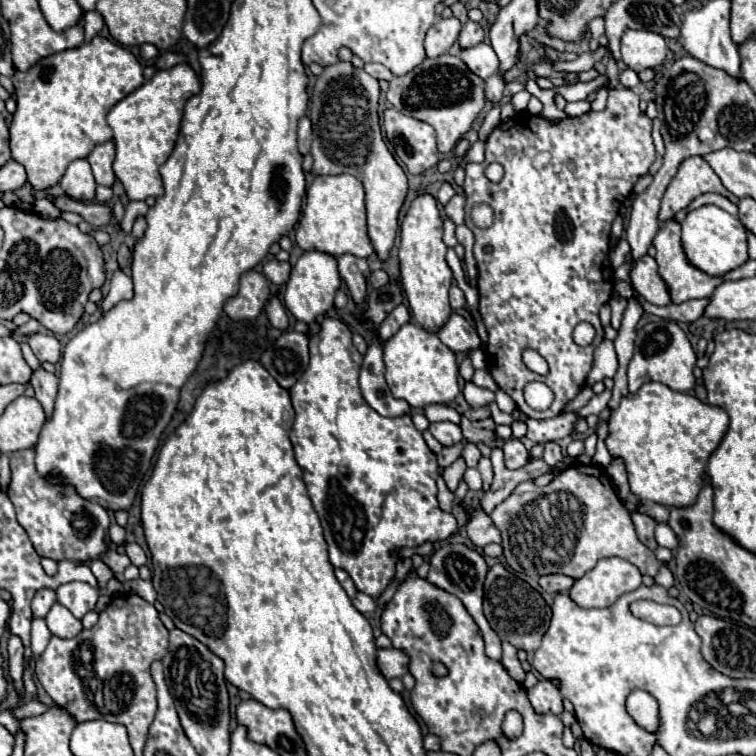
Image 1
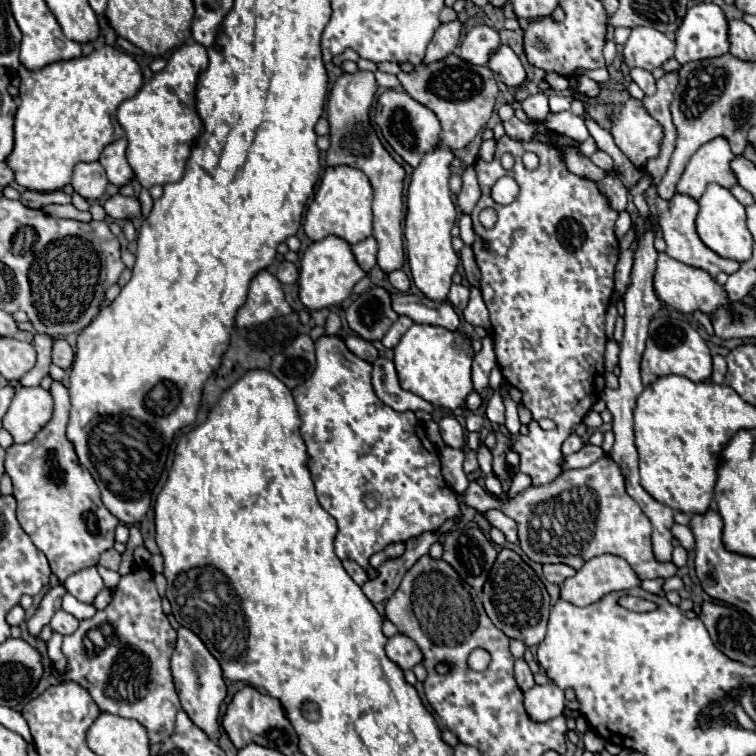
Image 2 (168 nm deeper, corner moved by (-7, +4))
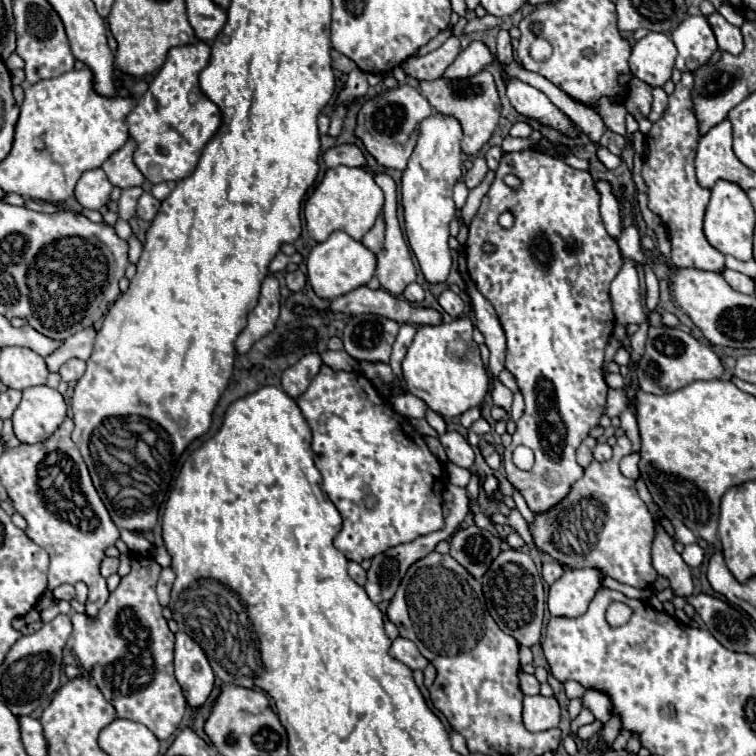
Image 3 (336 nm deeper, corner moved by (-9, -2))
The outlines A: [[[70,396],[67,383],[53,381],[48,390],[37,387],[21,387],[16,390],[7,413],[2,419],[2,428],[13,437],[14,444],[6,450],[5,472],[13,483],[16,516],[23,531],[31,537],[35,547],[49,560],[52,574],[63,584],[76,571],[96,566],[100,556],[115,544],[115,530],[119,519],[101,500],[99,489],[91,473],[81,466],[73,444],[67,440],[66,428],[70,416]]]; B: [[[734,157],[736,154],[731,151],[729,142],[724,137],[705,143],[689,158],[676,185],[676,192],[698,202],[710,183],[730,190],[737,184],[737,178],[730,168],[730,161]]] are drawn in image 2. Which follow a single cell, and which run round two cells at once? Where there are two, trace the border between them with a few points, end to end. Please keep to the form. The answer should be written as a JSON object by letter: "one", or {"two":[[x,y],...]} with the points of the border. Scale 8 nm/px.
{"A":{"two":[[48,389],[52,401],[50,418],[28,441],[14,444]]},"B":"one"}

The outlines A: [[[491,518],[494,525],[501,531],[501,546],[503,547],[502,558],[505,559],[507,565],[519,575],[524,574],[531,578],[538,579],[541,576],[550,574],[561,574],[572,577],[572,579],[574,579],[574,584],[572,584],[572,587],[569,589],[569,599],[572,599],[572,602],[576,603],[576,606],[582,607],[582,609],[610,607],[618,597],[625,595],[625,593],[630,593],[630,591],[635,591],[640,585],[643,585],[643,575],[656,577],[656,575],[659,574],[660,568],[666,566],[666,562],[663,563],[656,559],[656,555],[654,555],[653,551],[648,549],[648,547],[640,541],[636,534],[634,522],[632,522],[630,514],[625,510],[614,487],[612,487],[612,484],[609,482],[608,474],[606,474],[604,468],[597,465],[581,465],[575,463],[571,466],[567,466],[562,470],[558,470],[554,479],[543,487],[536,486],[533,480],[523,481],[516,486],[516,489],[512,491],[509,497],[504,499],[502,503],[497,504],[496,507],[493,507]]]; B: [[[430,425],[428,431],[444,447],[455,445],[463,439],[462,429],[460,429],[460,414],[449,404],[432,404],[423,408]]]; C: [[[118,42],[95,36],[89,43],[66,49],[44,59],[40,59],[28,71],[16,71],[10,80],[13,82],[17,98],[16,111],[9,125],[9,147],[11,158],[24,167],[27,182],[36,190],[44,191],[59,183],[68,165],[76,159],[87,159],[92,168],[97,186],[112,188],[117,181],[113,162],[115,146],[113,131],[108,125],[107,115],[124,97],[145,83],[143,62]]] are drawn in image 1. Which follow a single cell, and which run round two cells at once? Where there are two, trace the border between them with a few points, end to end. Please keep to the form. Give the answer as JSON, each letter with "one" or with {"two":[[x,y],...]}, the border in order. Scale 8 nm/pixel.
{"A":{"two":[[642,575],[625,558],[607,556],[601,558],[593,567],[574,580]]},"B":{"two":[[430,422],[447,420],[458,425]]},"C":{"two":[[112,140],[106,140],[98,144],[87,155],[87,158]]}}

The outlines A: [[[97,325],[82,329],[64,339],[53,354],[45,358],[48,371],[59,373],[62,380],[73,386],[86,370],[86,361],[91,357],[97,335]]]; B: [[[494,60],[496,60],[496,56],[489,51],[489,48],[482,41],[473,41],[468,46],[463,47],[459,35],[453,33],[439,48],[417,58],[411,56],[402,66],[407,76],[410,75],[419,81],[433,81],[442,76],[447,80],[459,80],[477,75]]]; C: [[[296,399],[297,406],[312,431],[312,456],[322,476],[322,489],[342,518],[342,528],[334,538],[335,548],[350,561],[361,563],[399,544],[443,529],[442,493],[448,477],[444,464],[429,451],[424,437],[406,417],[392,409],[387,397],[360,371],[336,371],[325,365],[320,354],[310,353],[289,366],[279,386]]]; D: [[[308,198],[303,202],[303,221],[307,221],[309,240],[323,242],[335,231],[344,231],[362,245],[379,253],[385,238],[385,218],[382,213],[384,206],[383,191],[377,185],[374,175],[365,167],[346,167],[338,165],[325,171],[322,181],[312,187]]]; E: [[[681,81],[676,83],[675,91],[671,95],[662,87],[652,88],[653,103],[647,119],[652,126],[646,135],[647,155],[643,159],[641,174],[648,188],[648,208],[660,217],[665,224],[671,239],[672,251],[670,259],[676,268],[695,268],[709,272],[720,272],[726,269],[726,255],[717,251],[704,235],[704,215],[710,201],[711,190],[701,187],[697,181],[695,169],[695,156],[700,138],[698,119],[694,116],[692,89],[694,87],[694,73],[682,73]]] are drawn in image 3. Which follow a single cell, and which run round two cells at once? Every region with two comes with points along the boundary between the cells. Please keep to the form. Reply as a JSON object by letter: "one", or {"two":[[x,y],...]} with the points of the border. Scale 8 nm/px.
{"A":{"two":[[85,361],[81,358],[69,358],[58,371]]},"B":{"two":[[463,47],[446,67],[442,73],[443,75]]},"C":{"two":[[323,363],[308,387],[296,400]]},"D":{"two":[[381,212],[376,216],[368,231],[359,239]]},"E":{"two":[[669,96],[666,109],[652,124]]}}

